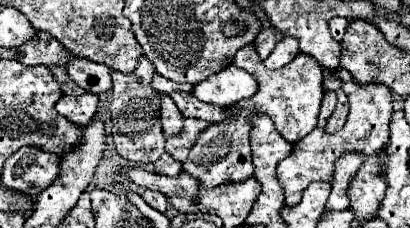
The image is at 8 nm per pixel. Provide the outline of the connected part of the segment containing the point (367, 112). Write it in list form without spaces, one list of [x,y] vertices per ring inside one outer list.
[[[338,69],[338,79],[342,81],[342,91],[348,95],[350,101],[350,113],[344,123],[344,127],[336,133],[326,133],[324,125],[326,119],[332,113],[332,107],[336,105],[336,93],[324,91],[318,125],[308,133],[300,143],[294,143],[292,153],[278,163],[278,181],[284,189],[284,201],[286,205],[298,205],[302,199],[304,189],[314,181],[332,181],[332,167],[334,161],[348,151],[362,151],[366,155],[376,155],[378,151],[384,151],[388,145],[388,121],[392,117],[392,93],[388,87],[382,87],[380,83],[358,83],[346,69]]]

